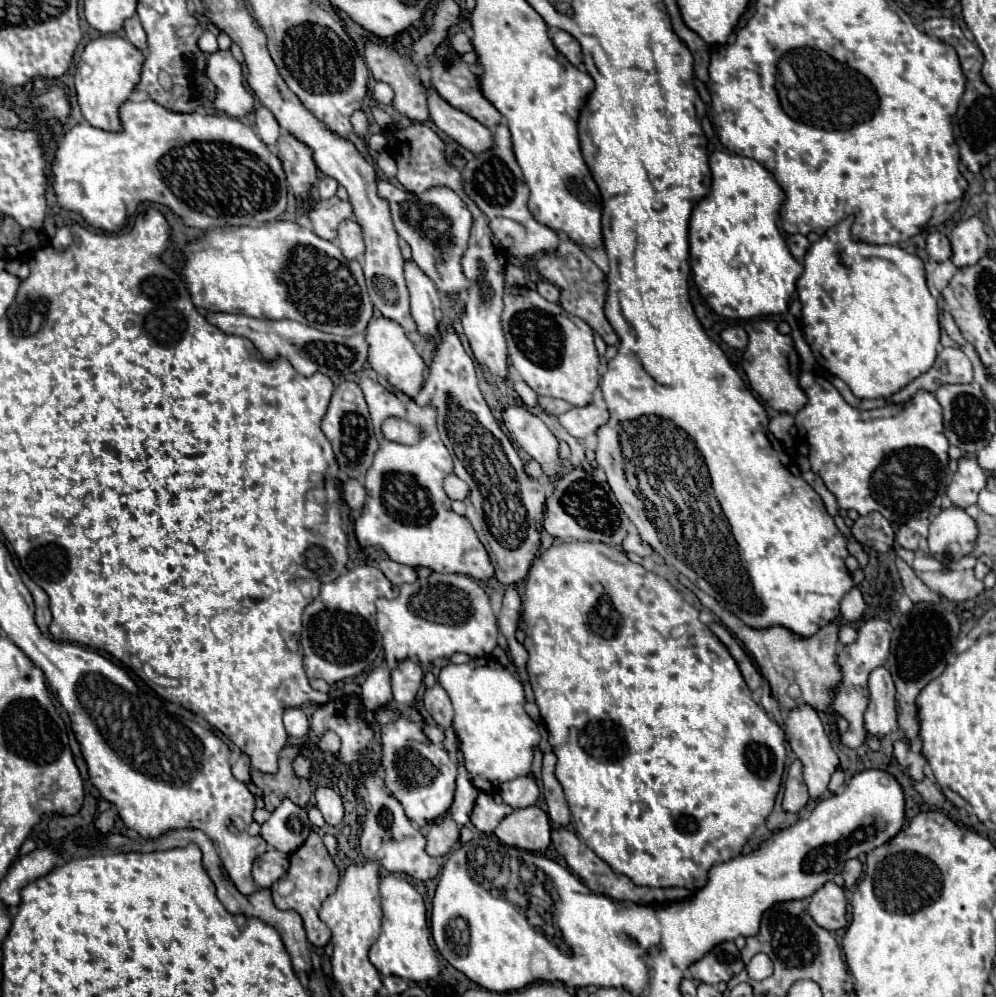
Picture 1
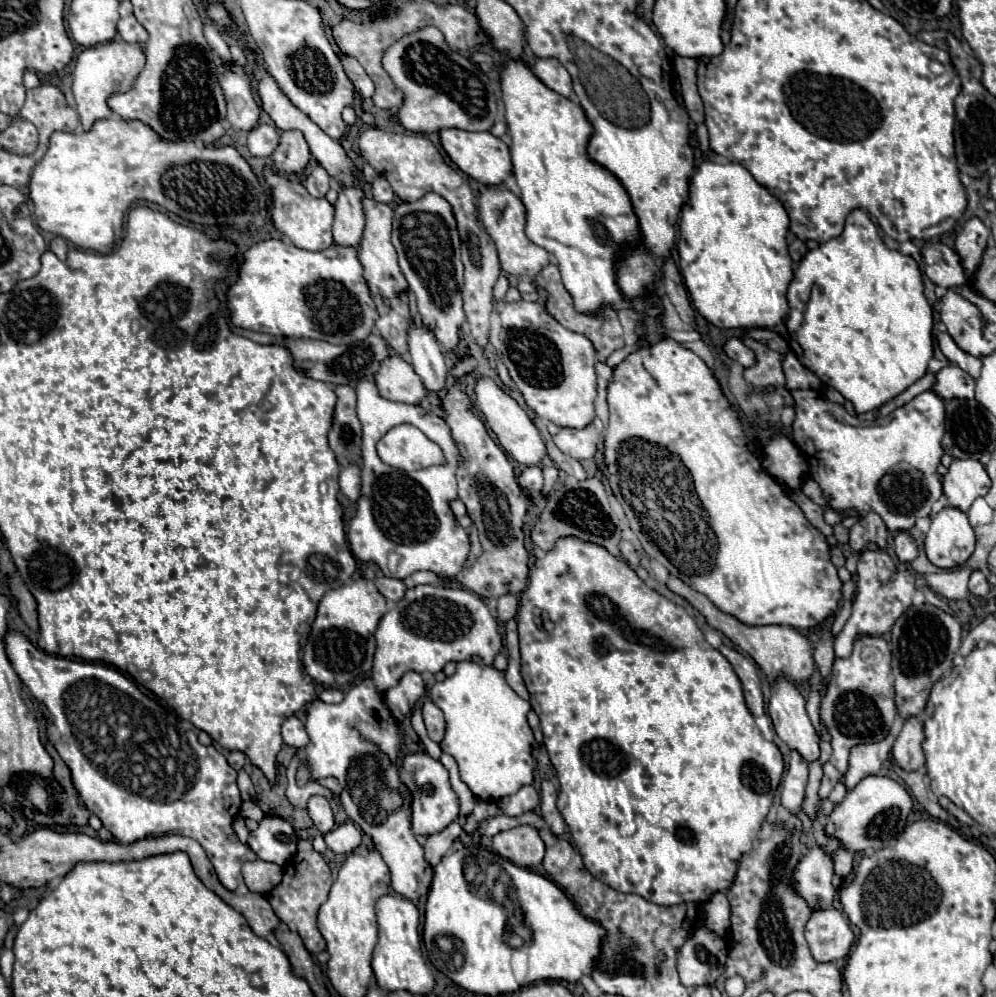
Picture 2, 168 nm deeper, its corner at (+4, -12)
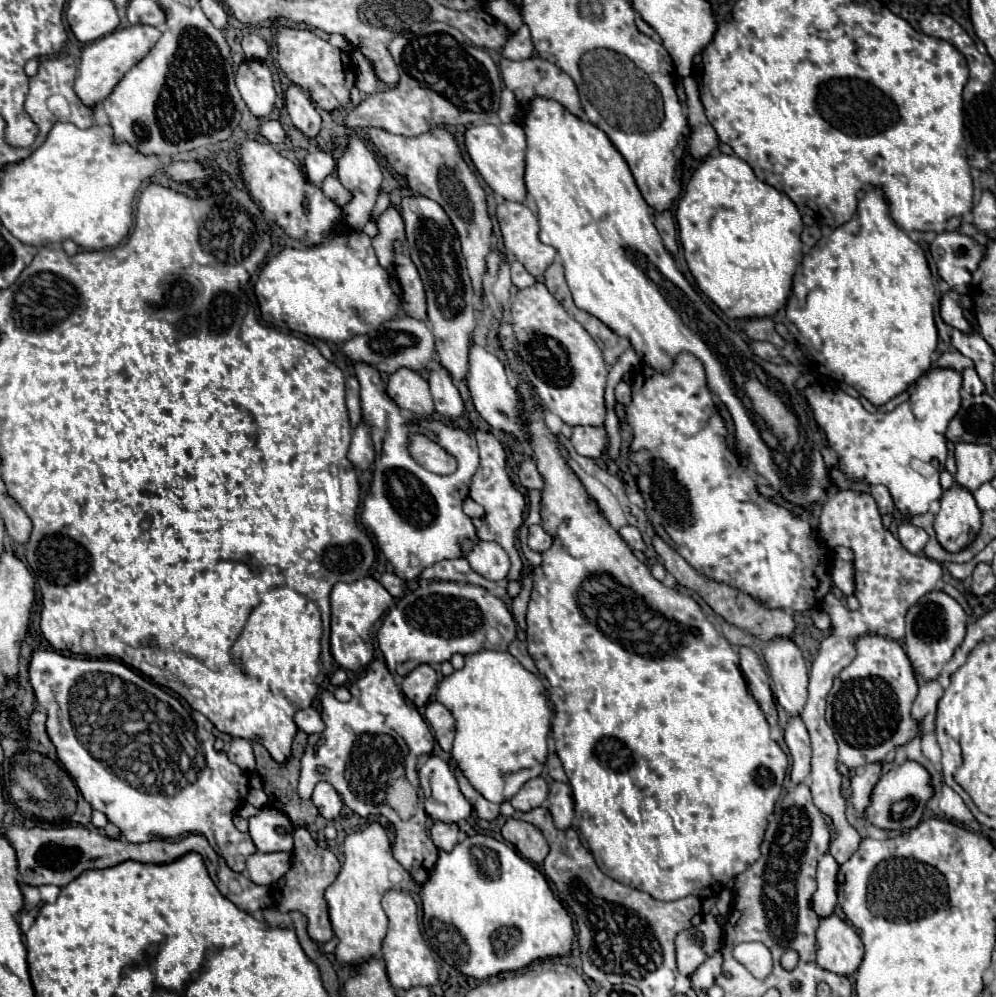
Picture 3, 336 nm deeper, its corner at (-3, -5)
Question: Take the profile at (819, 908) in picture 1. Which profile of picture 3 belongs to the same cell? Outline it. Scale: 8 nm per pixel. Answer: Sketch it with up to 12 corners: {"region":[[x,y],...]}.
{"region":[[832,913],[820,919],[820,967],[852,975],[862,963],[862,937]]}

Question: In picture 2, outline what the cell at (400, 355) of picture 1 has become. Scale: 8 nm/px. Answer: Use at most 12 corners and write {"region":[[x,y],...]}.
{"region":[[383,360],[375,382],[385,400],[419,404],[427,392],[411,364]]}

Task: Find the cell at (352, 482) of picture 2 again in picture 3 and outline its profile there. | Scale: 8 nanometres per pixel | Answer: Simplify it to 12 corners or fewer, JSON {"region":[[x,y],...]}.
{"region":[[370,429],[352,433],[348,461],[366,471],[374,461]]}

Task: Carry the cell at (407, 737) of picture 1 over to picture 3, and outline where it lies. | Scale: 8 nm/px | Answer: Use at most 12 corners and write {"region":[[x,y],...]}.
{"region":[[440,757],[418,771],[434,821],[468,819],[472,805]]}

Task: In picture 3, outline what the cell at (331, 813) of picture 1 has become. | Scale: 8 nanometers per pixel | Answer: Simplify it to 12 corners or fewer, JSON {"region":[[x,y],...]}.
{"region":[[320,781],[312,801],[324,819],[340,815],[342,799],[330,783]]}

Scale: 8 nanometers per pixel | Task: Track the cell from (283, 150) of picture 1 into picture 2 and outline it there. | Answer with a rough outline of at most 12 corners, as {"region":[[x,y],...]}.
{"region":[[299,130],[281,132],[271,154],[293,176],[307,166],[309,146]]}

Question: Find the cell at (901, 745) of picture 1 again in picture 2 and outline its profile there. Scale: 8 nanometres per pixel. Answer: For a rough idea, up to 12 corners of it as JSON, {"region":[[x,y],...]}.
{"region":[[907,718],[893,744],[903,770],[925,764],[923,718]]}

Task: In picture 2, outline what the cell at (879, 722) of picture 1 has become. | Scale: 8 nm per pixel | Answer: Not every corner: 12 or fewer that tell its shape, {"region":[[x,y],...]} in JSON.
{"region":[[895,738],[853,748],[845,788],[877,774]]}

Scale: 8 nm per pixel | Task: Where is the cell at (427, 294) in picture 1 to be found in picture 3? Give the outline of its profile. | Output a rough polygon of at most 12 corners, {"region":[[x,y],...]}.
{"region":[[428,369],[436,411],[456,419],[464,411],[446,369]]}

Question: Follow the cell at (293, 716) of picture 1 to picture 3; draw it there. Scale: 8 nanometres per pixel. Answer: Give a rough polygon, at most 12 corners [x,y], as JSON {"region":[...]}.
{"region":[[312,707],[296,711],[300,731],[322,733],[324,723]]}

